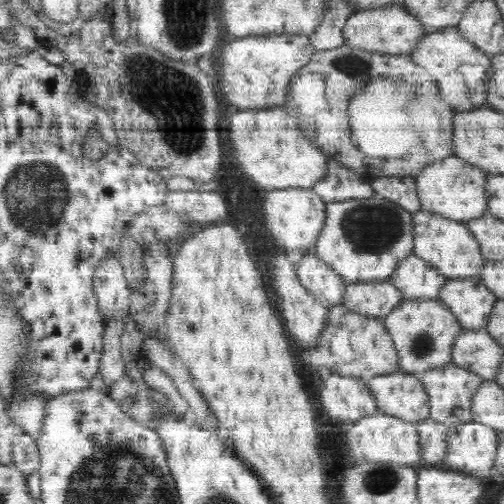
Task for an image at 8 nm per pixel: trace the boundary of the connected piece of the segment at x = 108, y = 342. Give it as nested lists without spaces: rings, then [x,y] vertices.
[[[110,321],[105,325],[103,332],[103,355],[99,374],[102,376],[106,386],[124,376],[125,362],[120,353],[120,337],[124,330],[124,323]]]

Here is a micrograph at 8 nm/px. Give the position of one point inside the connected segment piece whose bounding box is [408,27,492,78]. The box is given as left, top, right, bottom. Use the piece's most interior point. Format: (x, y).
(442, 52)

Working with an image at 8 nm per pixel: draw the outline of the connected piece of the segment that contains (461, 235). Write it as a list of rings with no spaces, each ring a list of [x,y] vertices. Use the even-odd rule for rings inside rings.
[[[420,209],[412,214],[412,227],[414,227],[412,254],[426,261],[444,277],[448,279],[476,277],[485,266],[486,260],[480,253],[478,241],[461,221],[450,220]]]

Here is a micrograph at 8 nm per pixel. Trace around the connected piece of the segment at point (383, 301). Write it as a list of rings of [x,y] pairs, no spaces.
[[[388,279],[347,286],[341,305],[369,317],[385,317],[403,302],[403,295]]]

